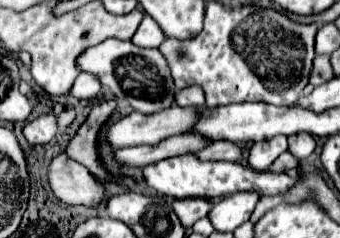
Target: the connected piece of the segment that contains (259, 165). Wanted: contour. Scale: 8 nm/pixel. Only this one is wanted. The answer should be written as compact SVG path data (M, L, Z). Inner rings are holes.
M273 136L269 140L253 142L249 150L249 166L253 170L269 170L269 166L289 148L285 136Z

